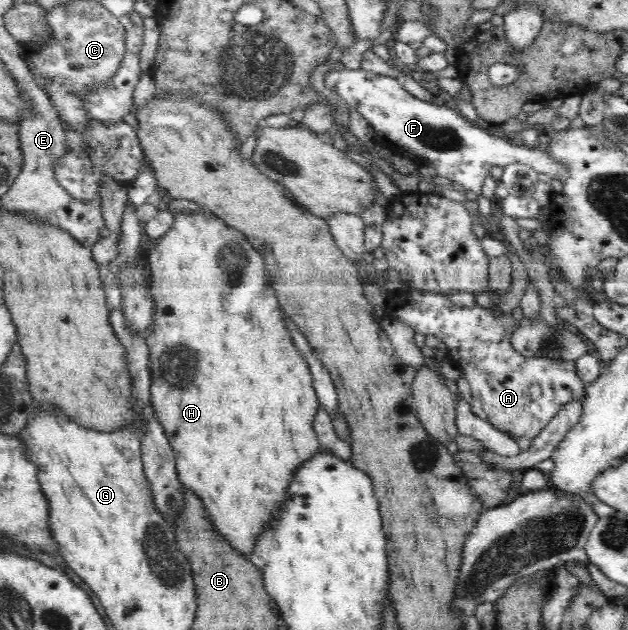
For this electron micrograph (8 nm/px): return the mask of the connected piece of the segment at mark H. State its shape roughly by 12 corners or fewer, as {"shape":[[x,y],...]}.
{"shape":[[241,231],[150,251],[149,407],[251,555],[320,403]]}

